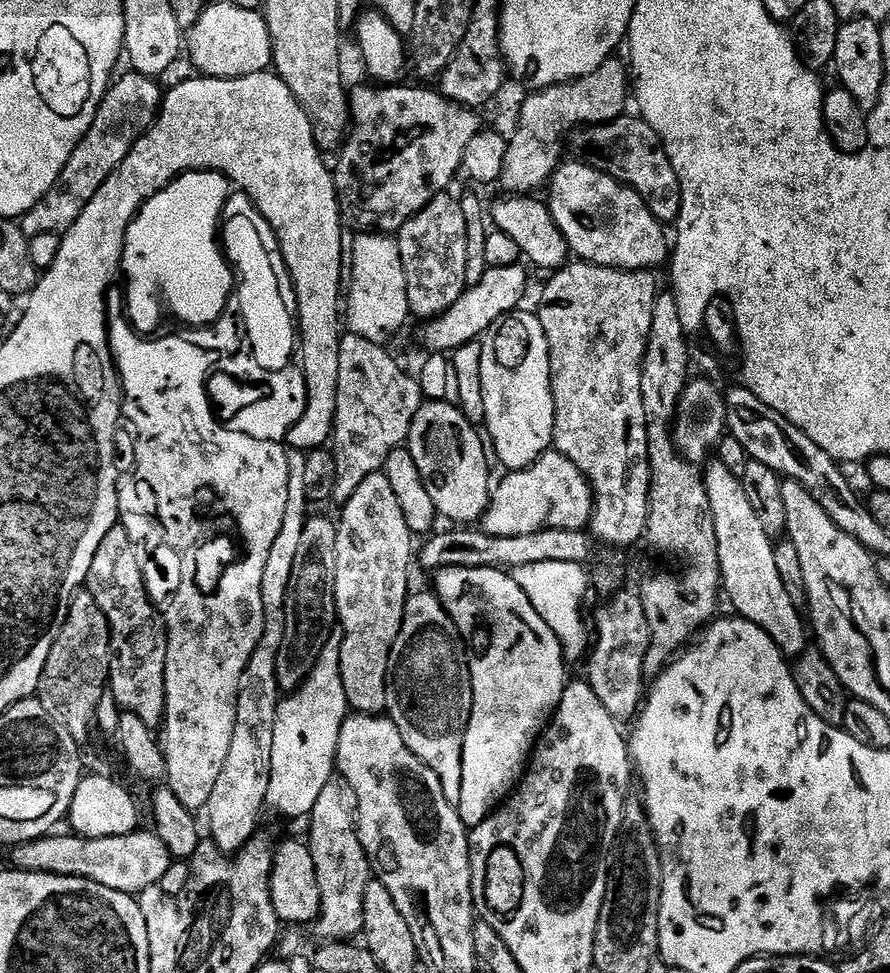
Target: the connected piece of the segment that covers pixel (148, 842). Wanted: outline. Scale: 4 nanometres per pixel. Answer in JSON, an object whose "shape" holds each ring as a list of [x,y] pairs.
{"shape":[[[137,830],[118,838],[86,838],[75,834],[40,836],[28,844],[17,844],[11,849],[13,869],[21,872],[45,872],[59,876],[86,878],[129,894],[144,894],[147,888],[155,889],[174,859],[162,838],[155,831]]]}

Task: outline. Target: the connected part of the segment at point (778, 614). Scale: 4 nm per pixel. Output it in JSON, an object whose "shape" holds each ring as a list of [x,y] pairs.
{"shape":[[[713,459],[703,469],[702,475],[706,494],[710,498],[710,510],[714,514],[720,579],[727,603],[729,600],[740,611],[737,613],[743,619],[754,622],[759,628],[766,630],[766,634],[770,634],[770,638],[785,657],[799,658],[805,648],[809,647],[810,632],[801,609],[795,608],[790,602],[790,594],[786,594],[782,578],[778,578],[778,566],[774,566],[774,540],[762,530],[761,523],[758,522],[758,517],[746,498],[742,480],[735,477],[722,461]]]}

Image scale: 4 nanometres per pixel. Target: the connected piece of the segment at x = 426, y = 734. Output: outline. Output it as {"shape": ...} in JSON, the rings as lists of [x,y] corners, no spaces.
{"shape":[[[435,591],[409,595],[402,630],[394,642],[388,663],[386,702],[387,715],[402,734],[402,742],[406,742],[412,753],[438,774],[442,794],[446,794],[450,803],[459,805],[462,754],[474,706],[474,690],[456,624]]]}

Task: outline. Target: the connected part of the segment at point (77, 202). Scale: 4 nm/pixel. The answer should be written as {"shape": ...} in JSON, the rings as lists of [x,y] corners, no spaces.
{"shape":[[[131,70],[125,72],[125,76],[117,75],[108,85],[108,92],[98,106],[98,114],[94,114],[90,130],[86,130],[82,142],[78,142],[74,154],[70,154],[70,162],[66,162],[62,174],[58,174],[54,186],[25,216],[19,217],[18,223],[25,236],[68,232],[70,226],[78,222],[82,210],[90,206],[90,198],[98,194],[106,178],[110,178],[115,168],[122,166],[140,137],[155,124],[160,115],[162,88],[151,76]]]}

